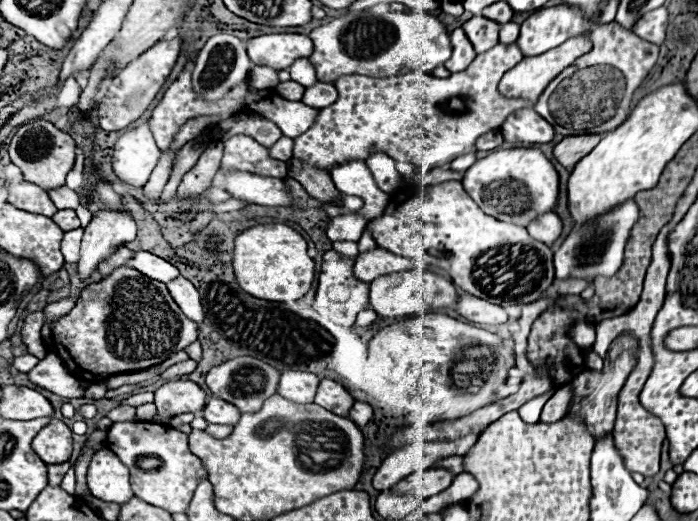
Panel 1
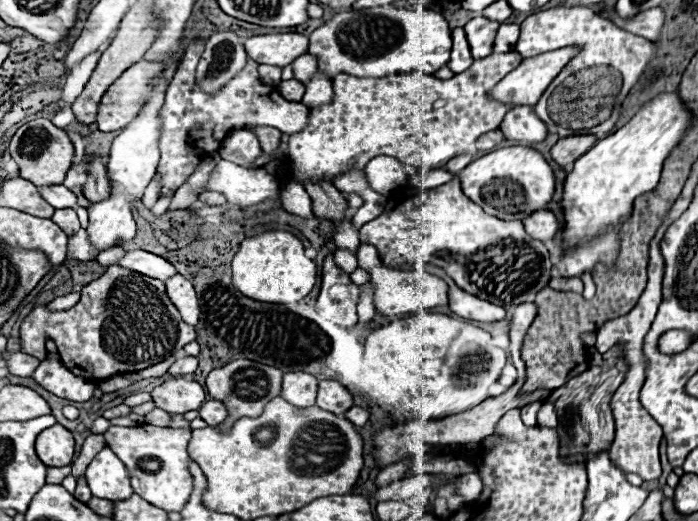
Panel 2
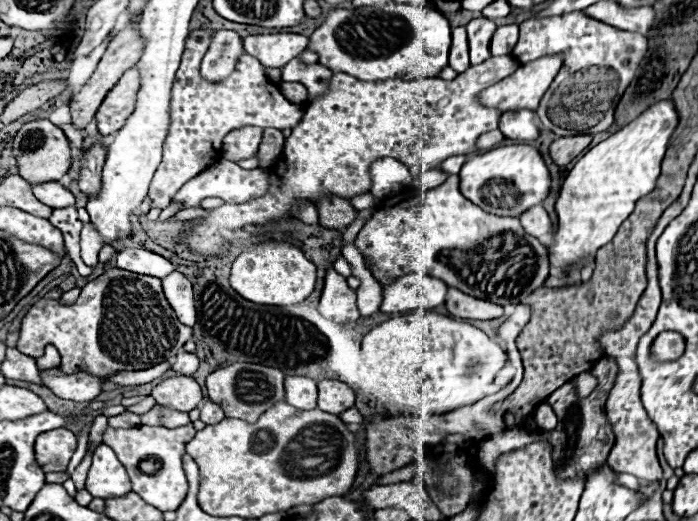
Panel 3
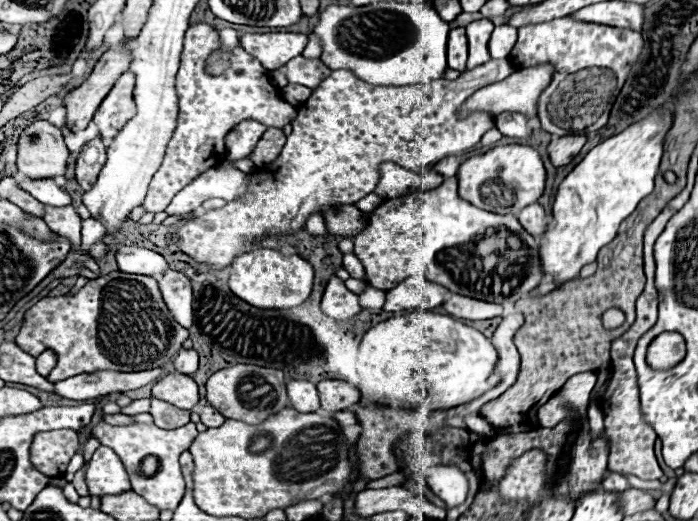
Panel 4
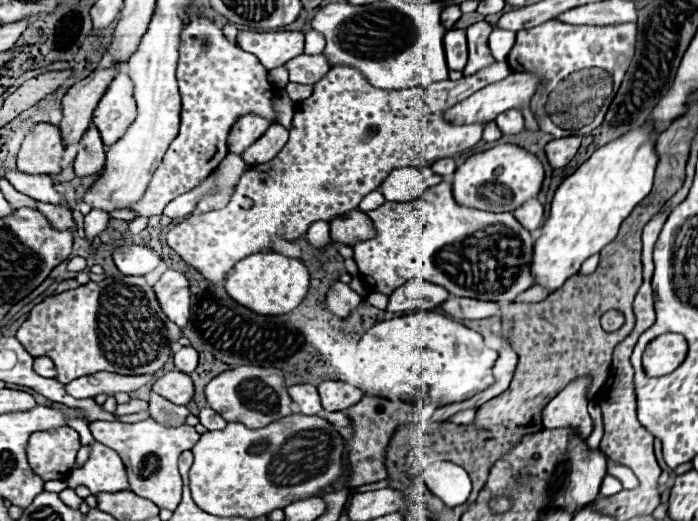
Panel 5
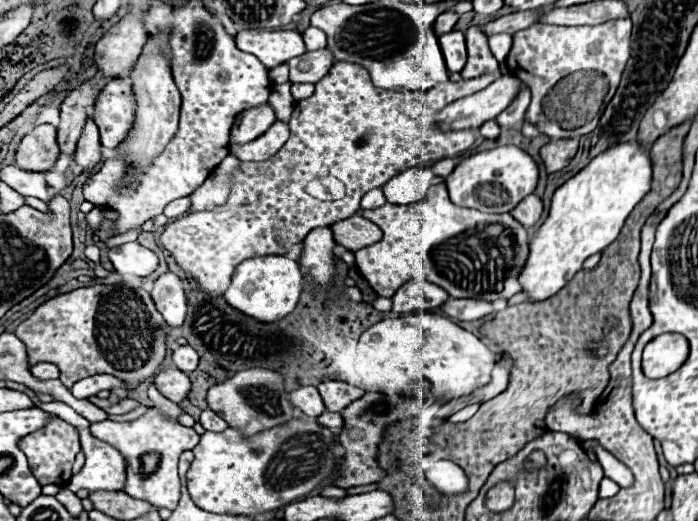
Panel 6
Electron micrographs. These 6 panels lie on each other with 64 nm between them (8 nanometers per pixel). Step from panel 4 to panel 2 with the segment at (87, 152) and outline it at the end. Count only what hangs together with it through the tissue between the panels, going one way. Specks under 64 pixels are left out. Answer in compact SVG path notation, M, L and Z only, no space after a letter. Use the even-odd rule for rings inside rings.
M90 156L88 158L88 168L86 168L86 182L82 184L82 192L90 202L100 202L106 200L110 194L110 182L106 176L106 168L100 156Z

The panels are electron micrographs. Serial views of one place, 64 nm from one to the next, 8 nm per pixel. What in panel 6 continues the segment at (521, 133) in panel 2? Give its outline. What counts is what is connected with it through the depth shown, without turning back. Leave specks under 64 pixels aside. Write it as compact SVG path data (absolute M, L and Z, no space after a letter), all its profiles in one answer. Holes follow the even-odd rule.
M524 86L522 92L518 92L518 100L514 100L514 104L510 104L510 108L500 112L496 116L496 122L504 128L518 128L524 120L528 104L530 104L530 90Z

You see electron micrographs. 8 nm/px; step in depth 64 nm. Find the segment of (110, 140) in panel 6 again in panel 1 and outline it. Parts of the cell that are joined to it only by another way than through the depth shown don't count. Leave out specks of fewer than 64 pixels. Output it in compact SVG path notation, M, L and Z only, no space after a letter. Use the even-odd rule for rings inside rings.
M174 36L172 40L160 40L158 44L154 44L150 50L146 50L138 60L130 62L126 68L122 68L110 82L106 96L100 100L98 104L98 118L100 118L100 128L106 132L116 132L122 130L126 126L130 126L132 122L136 122L144 110L152 104L152 100L156 98L158 90L162 88L164 80L168 78L176 56L180 52L180 36Z

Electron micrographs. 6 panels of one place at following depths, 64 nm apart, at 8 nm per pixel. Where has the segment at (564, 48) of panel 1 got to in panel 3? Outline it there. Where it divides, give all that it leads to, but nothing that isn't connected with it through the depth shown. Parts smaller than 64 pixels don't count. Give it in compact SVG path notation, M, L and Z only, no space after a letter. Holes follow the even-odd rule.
M544 56L534 62L528 62L520 66L514 74L510 74L506 80L486 88L486 92L478 96L478 102L486 104L486 108L496 106L504 110L524 110L524 108L536 110L542 94L552 84L560 66L562 66L560 56Z

